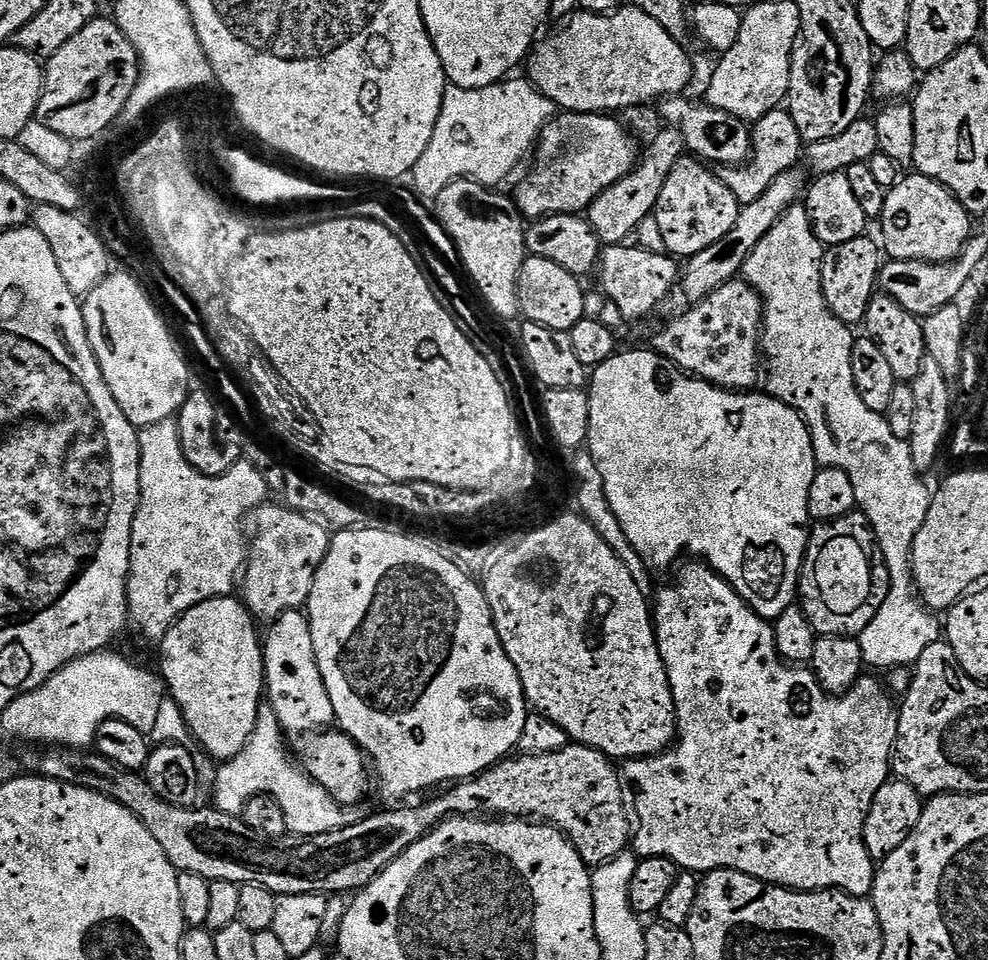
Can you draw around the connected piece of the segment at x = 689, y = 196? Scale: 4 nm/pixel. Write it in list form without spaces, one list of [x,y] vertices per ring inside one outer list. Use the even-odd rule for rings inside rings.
[[[683,158],[670,170],[668,180],[662,186],[654,219],[664,239],[663,247],[673,257],[691,258],[706,250],[706,246],[714,246],[718,238],[726,238],[726,234],[730,234],[734,222],[738,222],[741,207],[730,186],[723,184],[719,175],[707,163],[696,158]]]

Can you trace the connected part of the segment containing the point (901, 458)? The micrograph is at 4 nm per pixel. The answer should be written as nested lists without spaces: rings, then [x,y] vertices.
[[[797,206],[791,208],[778,223],[762,238],[762,242],[758,242],[758,246],[754,246],[754,250],[750,254],[750,258],[746,258],[742,278],[750,287],[756,289],[756,293],[760,296],[760,301],[764,304],[764,323],[762,325],[762,335],[760,337],[760,346],[762,349],[762,360],[766,365],[766,384],[768,380],[767,395],[772,396],[776,400],[781,400],[783,404],[788,404],[795,412],[799,412],[808,424],[808,428],[812,432],[812,445],[816,451],[817,465],[826,468],[837,468],[838,470],[846,470],[846,474],[850,474],[850,482],[854,482],[854,498],[856,499],[856,508],[864,513],[864,519],[870,525],[874,535],[876,535],[876,543],[878,551],[882,557],[883,567],[888,568],[888,580],[892,583],[892,589],[882,596],[882,610],[878,610],[878,614],[874,614],[874,622],[870,622],[870,626],[866,626],[866,630],[862,630],[858,637],[862,646],[862,654],[864,655],[864,663],[869,669],[884,668],[891,670],[896,668],[907,668],[915,665],[918,658],[922,658],[922,650],[926,650],[926,646],[934,646],[936,640],[941,639],[942,624],[935,620],[933,613],[925,608],[923,600],[920,599],[916,585],[912,582],[912,547],[914,546],[914,538],[918,534],[918,530],[922,530],[922,522],[926,522],[926,514],[932,505],[933,493],[928,492],[928,488],[923,484],[921,477],[918,475],[914,466],[914,458],[910,454],[910,446],[908,441],[894,438],[894,434],[890,430],[887,419],[881,413],[870,410],[870,406],[866,406],[866,402],[862,402],[862,398],[858,398],[858,390],[854,386],[854,366],[852,365],[852,345],[854,343],[853,329],[849,325],[843,324],[838,318],[834,318],[834,314],[828,309],[828,304],[824,301],[822,294],[822,262],[824,261],[825,245],[821,244],[818,237],[814,234],[814,230],[810,226],[810,218],[808,217],[807,207]]]

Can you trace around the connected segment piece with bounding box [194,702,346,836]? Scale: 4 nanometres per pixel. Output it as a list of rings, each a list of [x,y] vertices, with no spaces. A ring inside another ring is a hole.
[[[261,703],[258,718],[254,726],[254,734],[246,742],[246,746],[237,756],[219,765],[220,773],[216,776],[217,765],[207,752],[200,750],[194,755],[194,766],[198,770],[201,785],[208,786],[216,780],[216,801],[214,807],[218,812],[228,816],[243,817],[246,802],[255,796],[269,796],[282,806],[282,814],[286,814],[288,832],[294,836],[317,836],[330,834],[334,830],[344,827],[345,809],[320,784],[313,782],[303,767],[292,760],[288,760],[288,752],[284,749],[286,733],[280,727],[278,714],[274,714],[272,705]]]

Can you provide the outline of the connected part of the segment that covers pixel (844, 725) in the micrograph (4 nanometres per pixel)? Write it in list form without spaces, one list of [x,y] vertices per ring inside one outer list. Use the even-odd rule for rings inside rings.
[[[703,562],[688,563],[692,564],[686,565],[677,574],[673,584],[666,585],[657,594],[656,600],[654,596],[656,641],[662,654],[662,662],[666,666],[666,674],[670,678],[678,739],[674,746],[661,752],[659,756],[632,758],[622,768],[623,779],[636,787],[634,851],[637,857],[657,856],[673,860],[677,869],[693,874],[707,874],[720,868],[729,868],[765,880],[768,884],[777,884],[779,888],[790,888],[798,892],[835,890],[848,896],[871,897],[877,865],[866,850],[864,827],[868,811],[874,802],[874,794],[878,794],[878,790],[890,778],[892,749],[896,747],[900,721],[897,701],[881,681],[880,685],[874,677],[868,676],[872,674],[861,675],[849,692],[825,692],[812,671],[804,666],[793,666],[778,654],[775,627],[761,618],[713,568]]]

